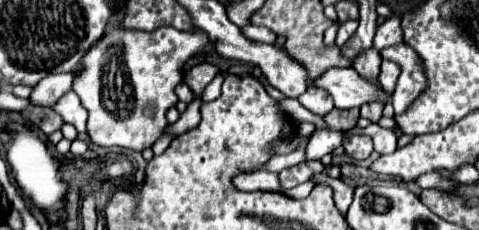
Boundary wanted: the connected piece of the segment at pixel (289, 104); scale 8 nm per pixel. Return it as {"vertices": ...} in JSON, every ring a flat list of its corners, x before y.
{"vertices":[[282,99,282,101,278,101,278,103,280,103,282,111,284,111,286,115,290,115,292,119,308,121,308,123,314,123,316,127,322,127,322,125,324,125,322,117,316,117,314,113,310,113,308,109,304,109,304,107,298,103,298,99]]}

